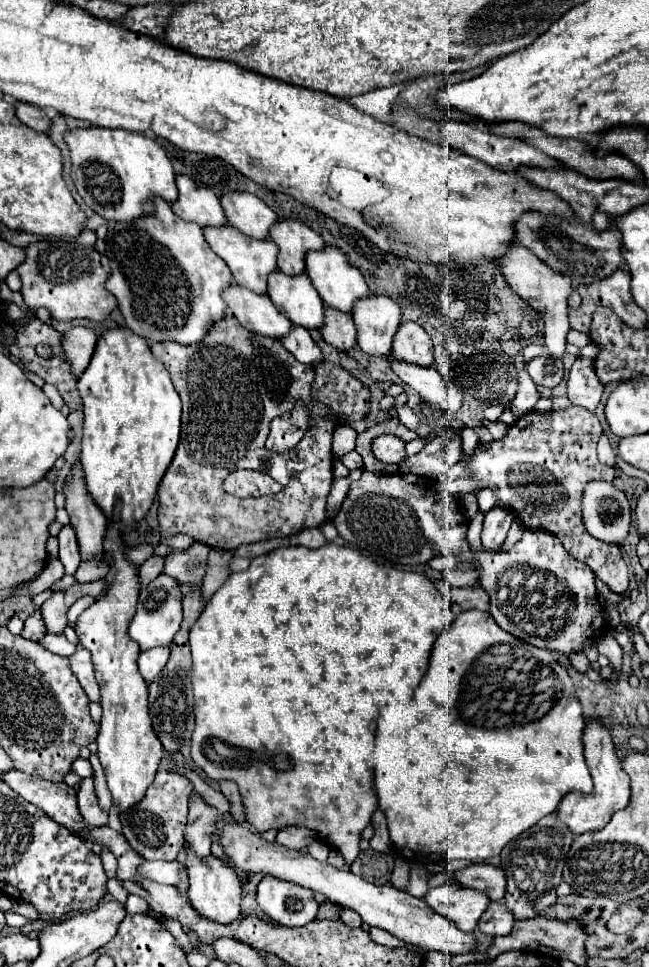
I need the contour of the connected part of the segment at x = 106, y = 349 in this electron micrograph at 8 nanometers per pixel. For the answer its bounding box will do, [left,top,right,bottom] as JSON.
[79,327,181,529]

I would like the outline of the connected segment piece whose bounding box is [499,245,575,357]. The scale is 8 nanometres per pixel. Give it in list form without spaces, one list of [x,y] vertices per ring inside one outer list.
[[[513,245],[505,253],[505,257],[501,257],[499,269],[505,275],[511,289],[515,293],[519,293],[519,297],[523,297],[543,319],[543,323],[545,323],[545,345],[547,345],[549,353],[553,357],[563,357],[566,353],[566,336],[570,331],[567,299],[575,291],[571,285],[571,279],[561,275],[559,271],[553,271],[551,267],[547,267],[537,255],[533,255],[523,245]]]

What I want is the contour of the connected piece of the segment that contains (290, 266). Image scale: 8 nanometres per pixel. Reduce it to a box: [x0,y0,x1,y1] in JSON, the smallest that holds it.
[271,221,325,275]

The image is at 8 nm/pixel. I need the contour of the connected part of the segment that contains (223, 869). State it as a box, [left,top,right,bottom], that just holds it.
[185,853,241,925]

